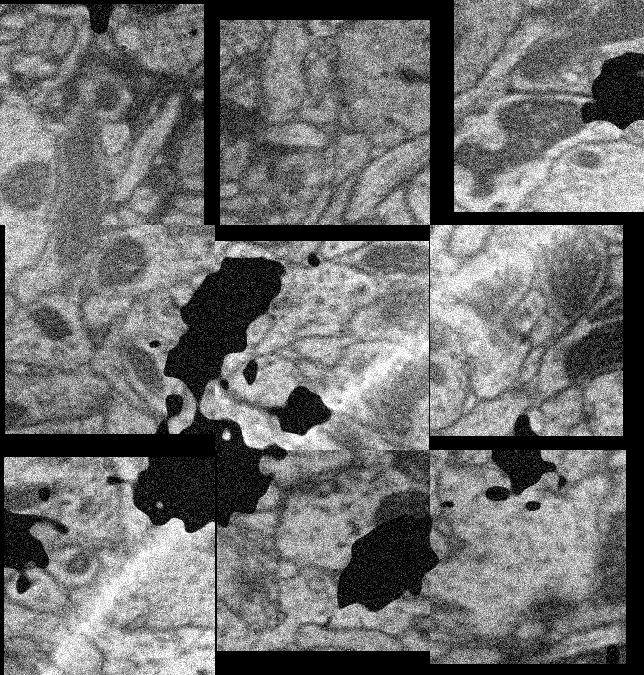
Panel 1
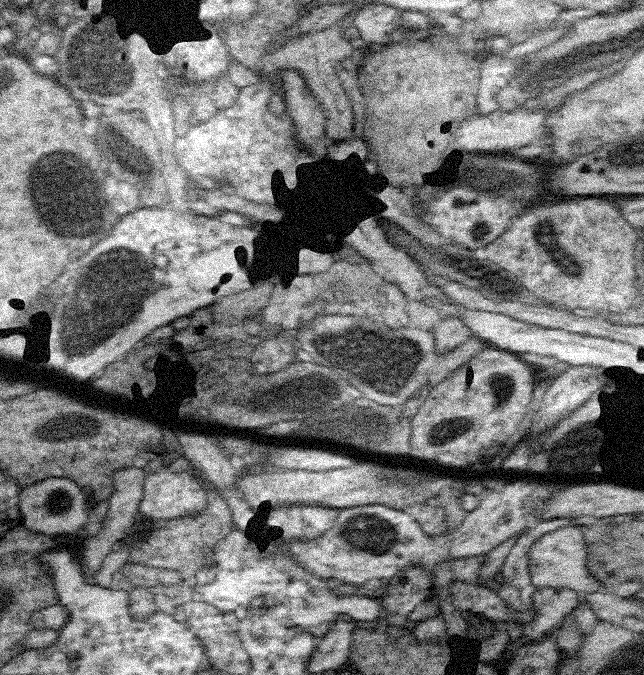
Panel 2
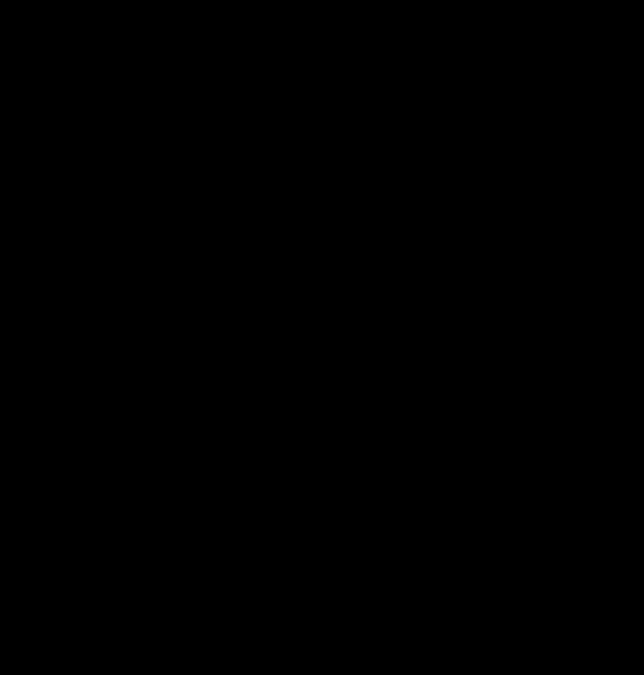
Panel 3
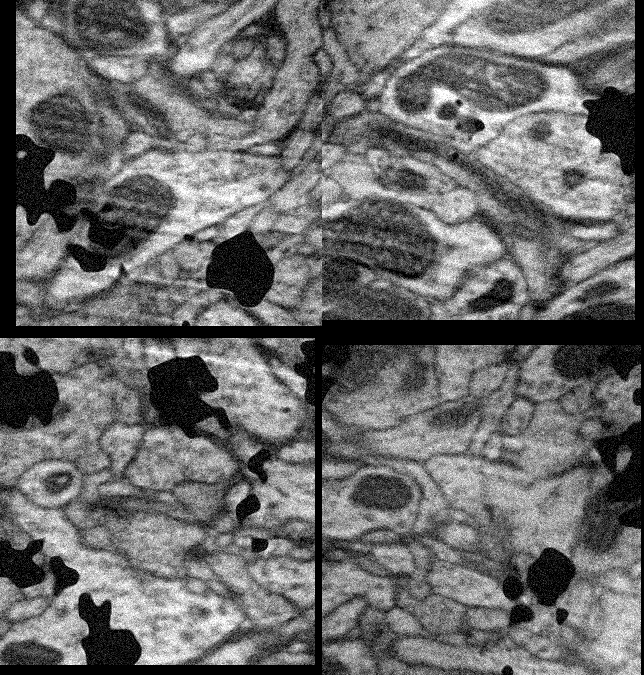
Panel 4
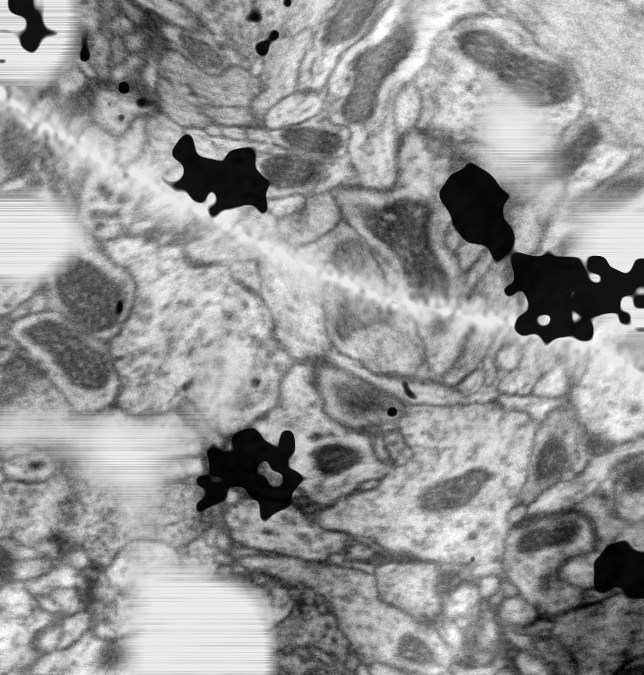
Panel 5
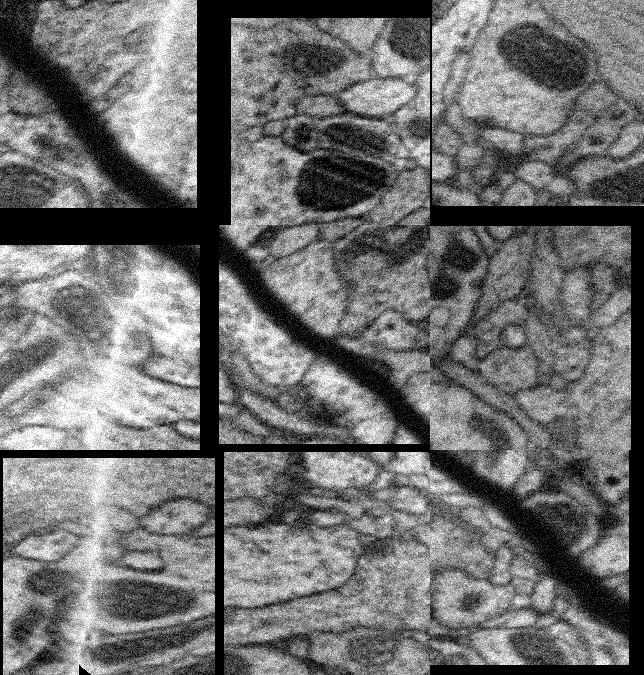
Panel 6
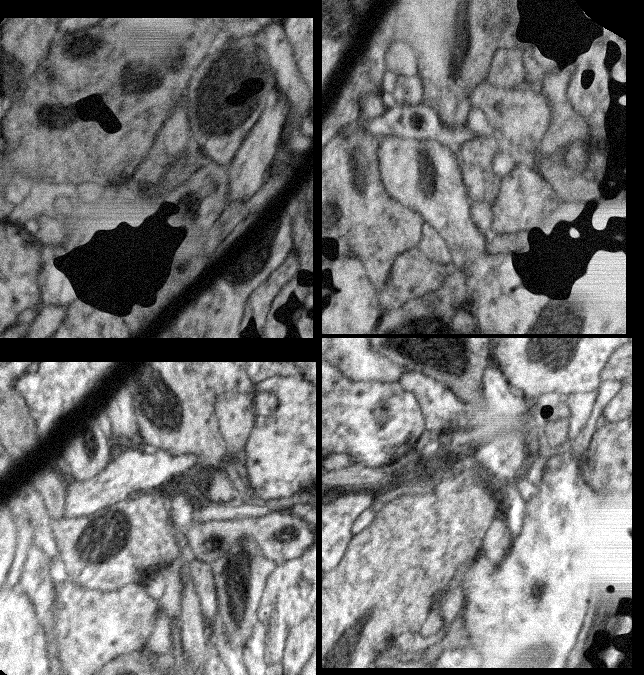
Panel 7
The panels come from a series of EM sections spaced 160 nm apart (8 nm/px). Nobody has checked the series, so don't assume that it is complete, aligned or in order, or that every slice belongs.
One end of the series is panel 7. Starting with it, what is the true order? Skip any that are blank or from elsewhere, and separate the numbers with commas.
7, 6, 5, 1, 4, 2

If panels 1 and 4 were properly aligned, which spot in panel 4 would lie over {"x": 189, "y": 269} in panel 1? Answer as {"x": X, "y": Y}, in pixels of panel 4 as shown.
{"x": 213, "y": 204}

